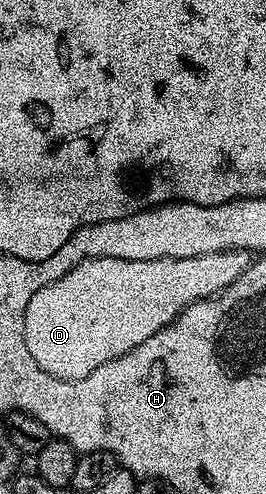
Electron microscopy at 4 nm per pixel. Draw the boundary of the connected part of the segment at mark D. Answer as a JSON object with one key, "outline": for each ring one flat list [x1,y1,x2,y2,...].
{"outline":[[87,258,82,260,66,276,46,284,26,304,24,313,24,339,30,356,38,368,46,371,51,378,61,378,67,382,80,382,90,372,118,360,126,352,138,348,142,340,150,340,160,330,167,330,179,318,183,310,195,302,204,301,219,291,216,286,204,288,192,280,178,280,178,270,174,266,155,266,154,260,118,260,117,258]]}

